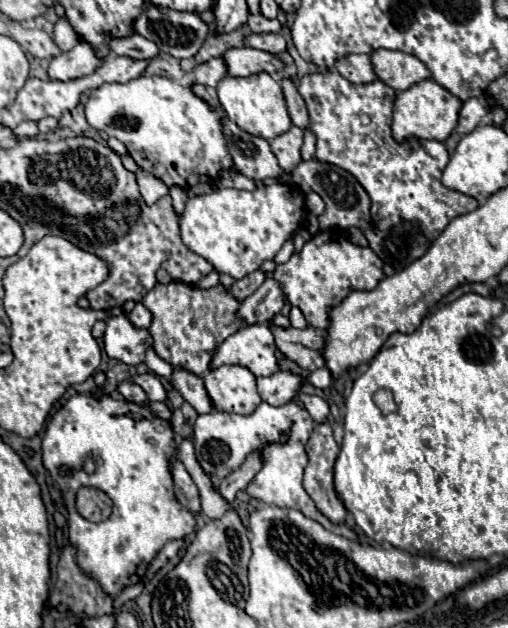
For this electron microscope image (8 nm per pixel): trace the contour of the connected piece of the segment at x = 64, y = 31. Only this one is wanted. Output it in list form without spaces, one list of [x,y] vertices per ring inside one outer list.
[[[60,18],[54,26],[54,42],[58,44],[58,48],[62,52],[68,52],[76,46],[76,32],[72,30],[72,26],[68,24],[68,20]]]

